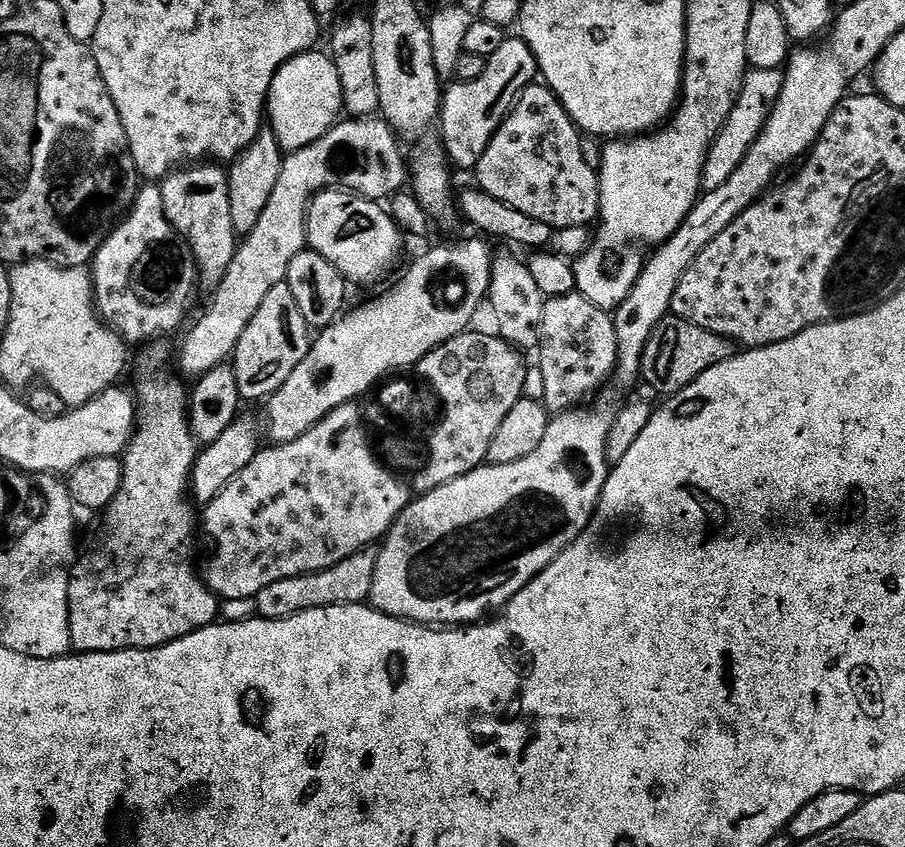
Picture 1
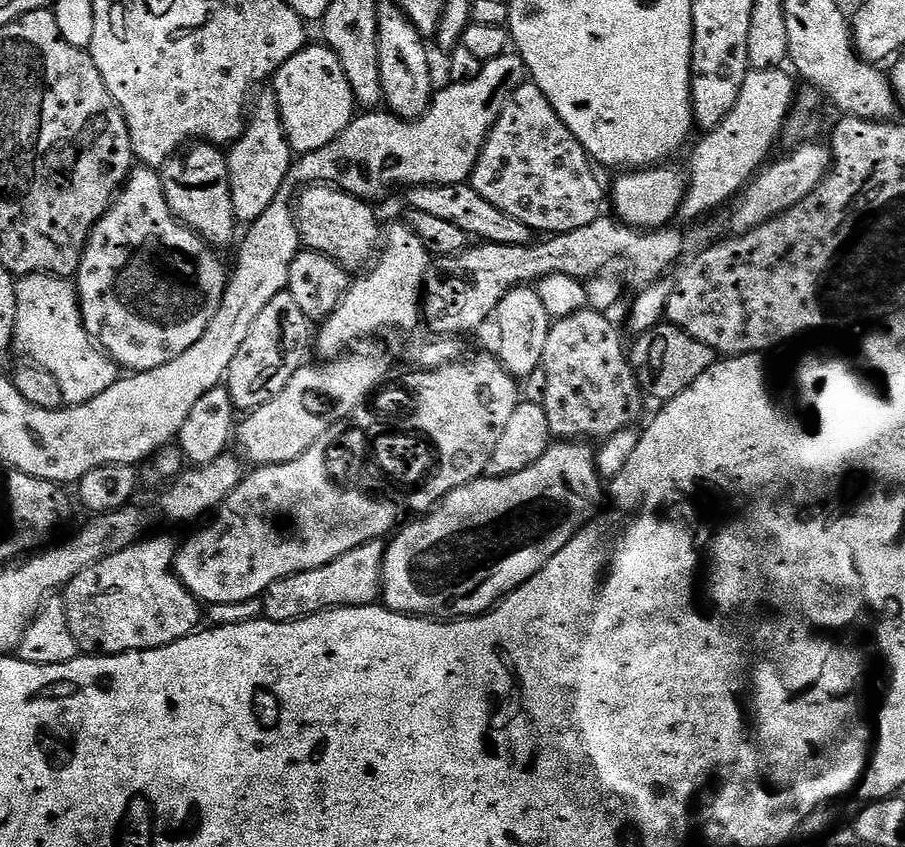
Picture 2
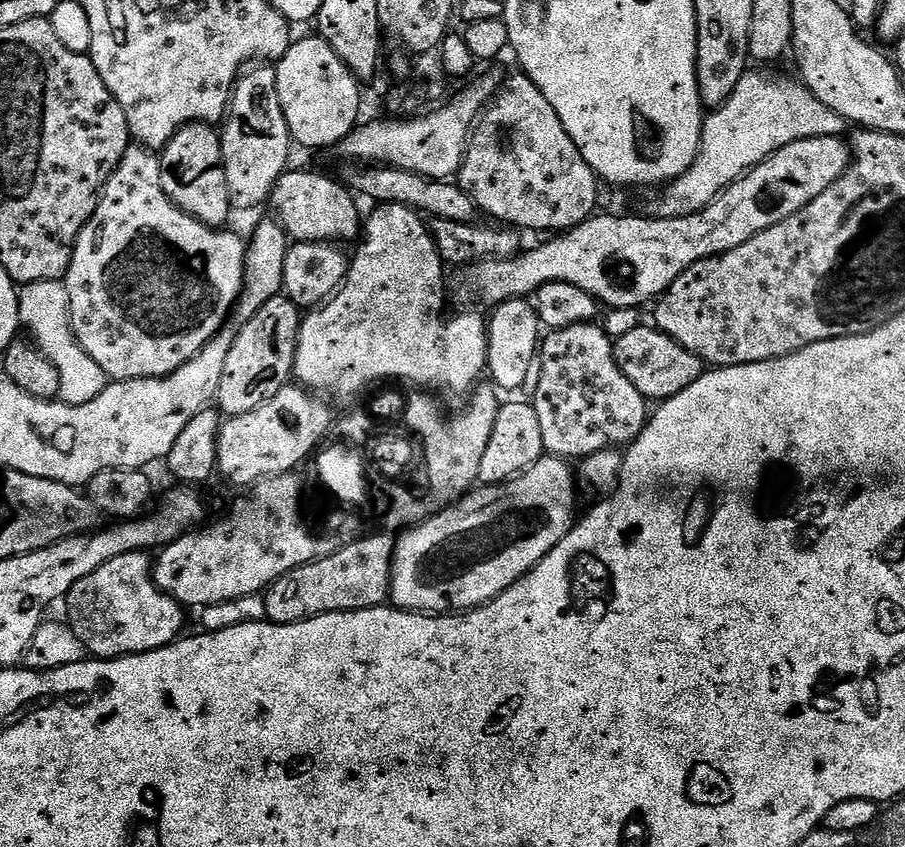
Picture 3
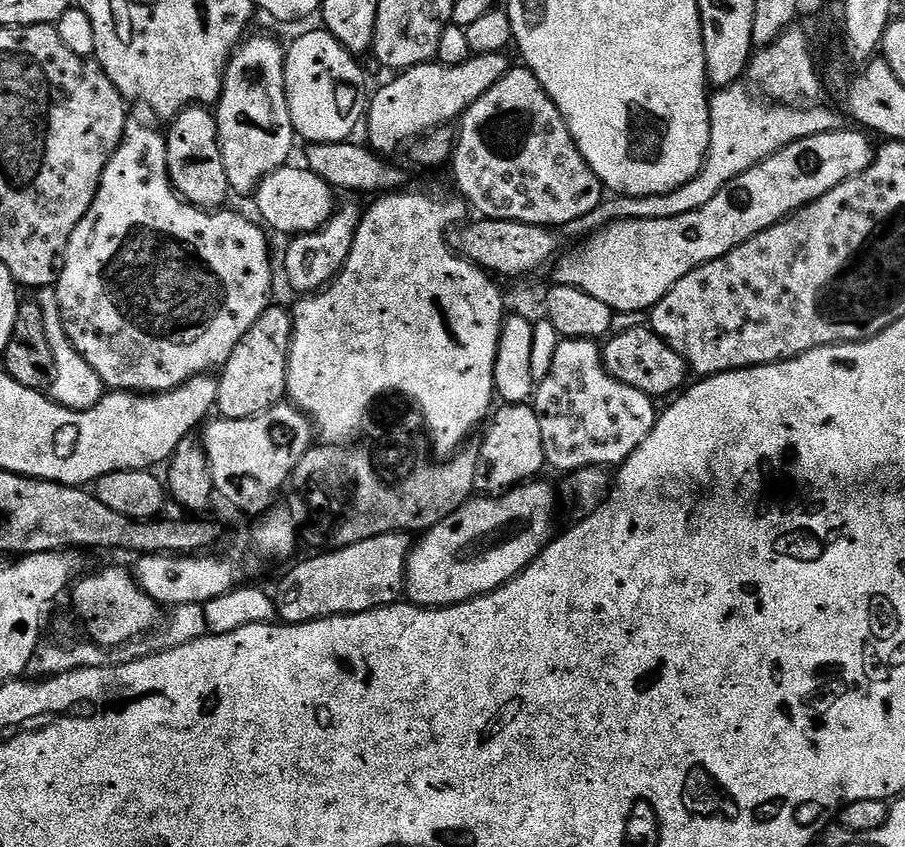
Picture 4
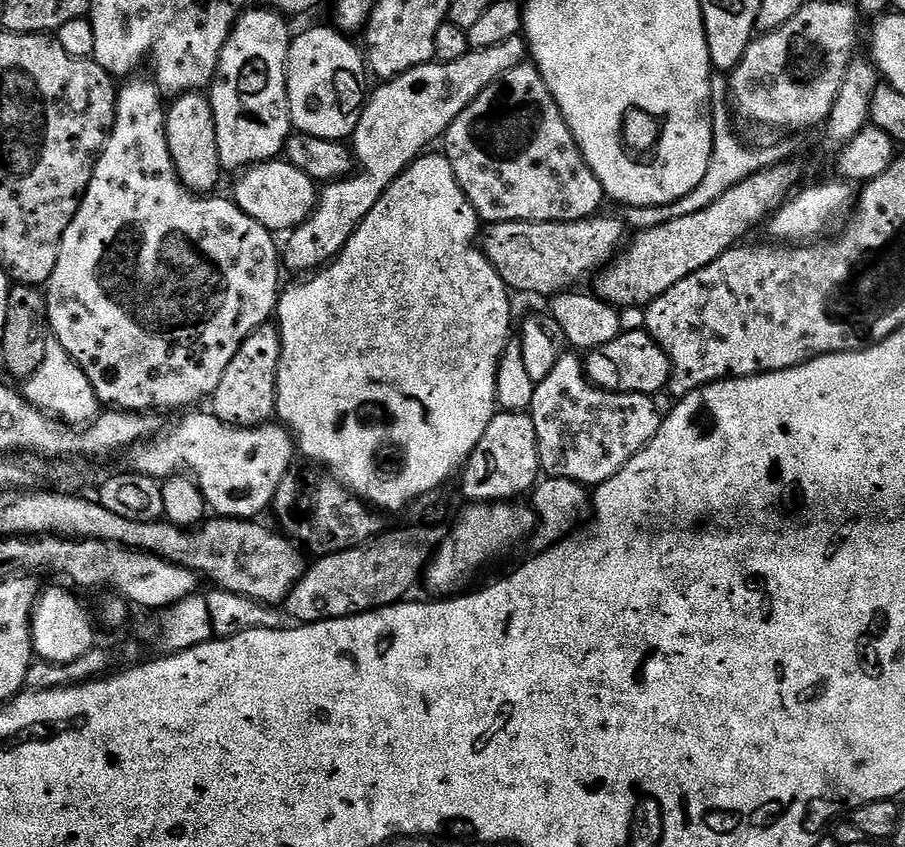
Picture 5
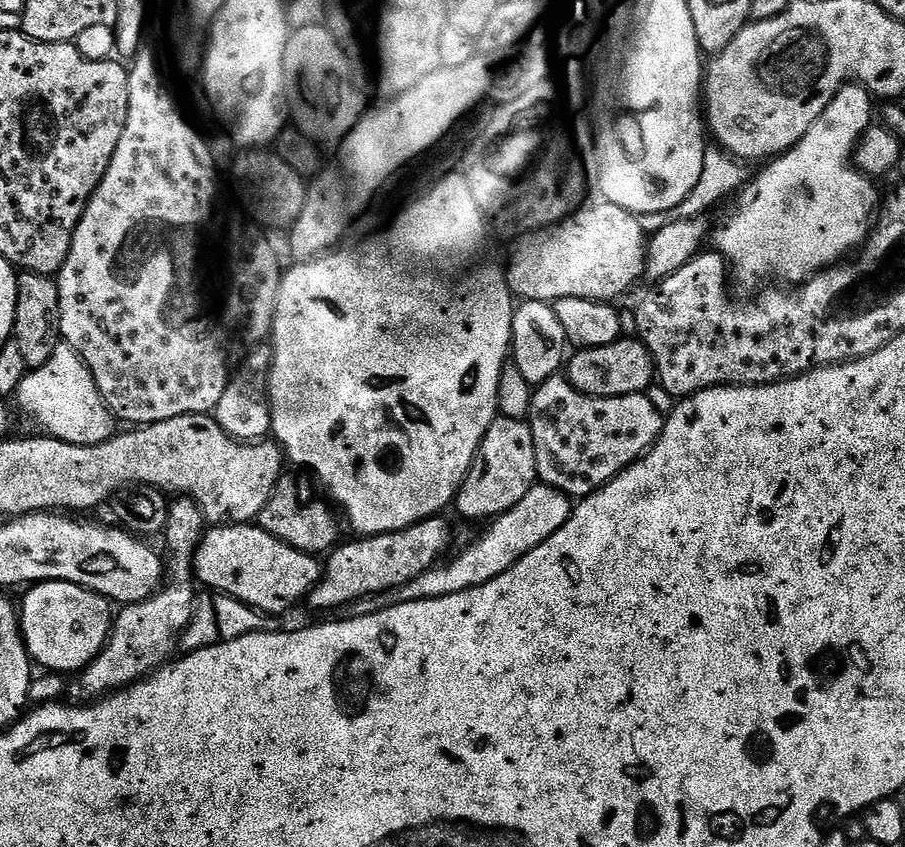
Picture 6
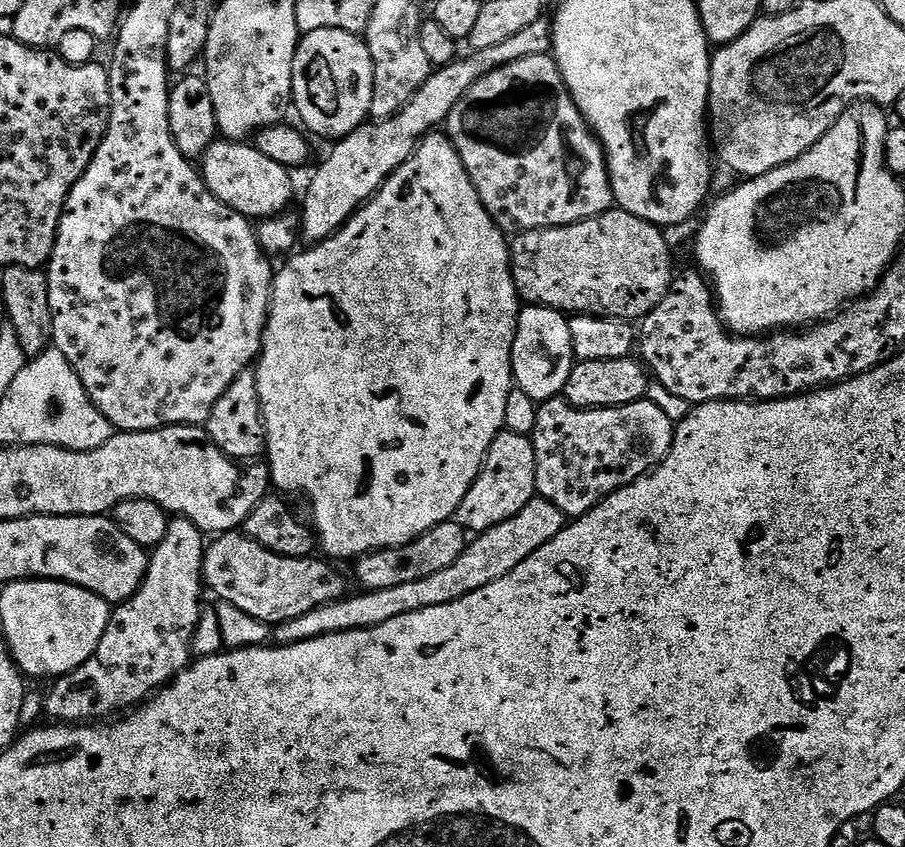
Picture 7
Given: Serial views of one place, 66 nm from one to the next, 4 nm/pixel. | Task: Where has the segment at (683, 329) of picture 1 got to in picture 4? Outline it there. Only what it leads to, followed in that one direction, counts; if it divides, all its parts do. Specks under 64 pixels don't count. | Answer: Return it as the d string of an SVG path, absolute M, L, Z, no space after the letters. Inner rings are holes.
M651 327L628 328L625 332L618 332L609 335L602 344L604 368L614 379L626 386L634 386L634 390L653 398L671 397L685 387L684 379L690 376L688 365Z

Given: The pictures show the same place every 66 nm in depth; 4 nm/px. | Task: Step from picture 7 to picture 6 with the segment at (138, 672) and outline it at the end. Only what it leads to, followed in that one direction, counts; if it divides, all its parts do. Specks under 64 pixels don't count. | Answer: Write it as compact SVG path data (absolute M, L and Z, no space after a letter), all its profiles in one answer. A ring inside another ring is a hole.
M176 498L169 503L166 526L162 533L162 540L168 543L169 556L166 556L166 579L163 581L160 591L155 592L149 600L121 607L115 613L112 630L108 634L108 642L104 645L104 649L93 658L87 668L71 677L66 688L66 696L69 701L95 702L119 689L128 687L130 684L135 684L137 680L143 680L151 676L157 668L163 668L165 664L173 659L178 648L179 638L189 621L192 620L197 598L197 593L192 592L194 557L196 548L200 545L200 539L203 538L205 531L205 518L200 513L199 506L193 500Z

